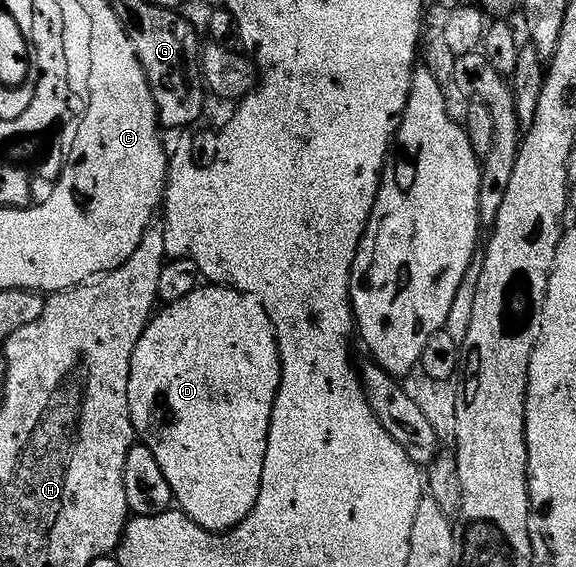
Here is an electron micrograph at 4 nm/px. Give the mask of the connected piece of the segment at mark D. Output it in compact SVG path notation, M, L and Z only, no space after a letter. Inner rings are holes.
M222 286L195 288L193 294L181 298L181 302L160 307L152 315L146 330L141 334L141 342L137 342L137 350L133 350L133 362L129 374L129 410L135 435L149 450L153 450L153 458L157 458L157 466L161 466L161 474L165 474L165 482L169 482L171 495L178 511L184 512L193 522L197 522L197 526L210 532L229 532L253 510L257 502L257 494L261 494L261 474L265 470L265 450L269 438L269 426L273 418L273 402L281 386L282 369L275 325L269 314L256 296L247 296L235 288Z

